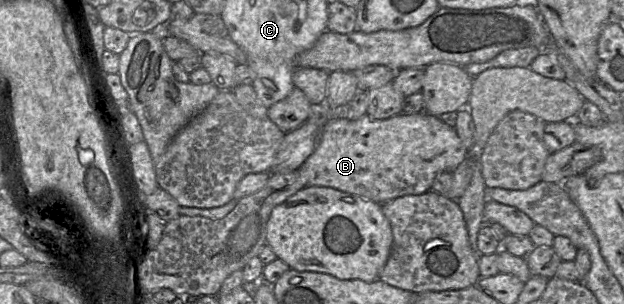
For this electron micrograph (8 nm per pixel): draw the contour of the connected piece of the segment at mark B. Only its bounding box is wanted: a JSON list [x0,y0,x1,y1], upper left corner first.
[298,112,468,203]

